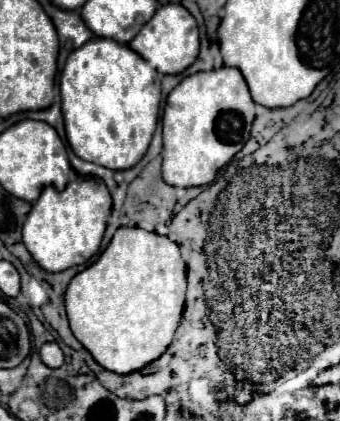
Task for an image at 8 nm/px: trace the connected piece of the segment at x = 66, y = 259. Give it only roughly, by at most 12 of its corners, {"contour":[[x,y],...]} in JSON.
{"contour":[[77,178],[47,186],[23,224],[23,244],[47,272],[99,252],[111,194]]}

